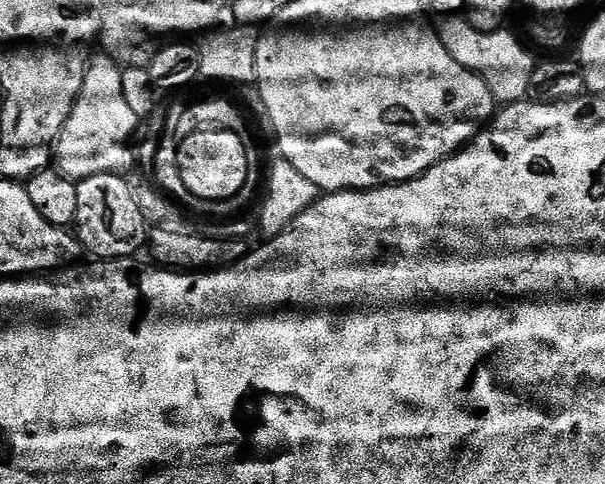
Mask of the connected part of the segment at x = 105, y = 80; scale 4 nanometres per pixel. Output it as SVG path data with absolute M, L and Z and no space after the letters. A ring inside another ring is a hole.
M100 54L88 60L83 89L55 144L56 170L74 181L99 173L125 173L133 163L133 155L125 142L132 137L139 117L131 113L123 97L122 64L117 64L112 54Z

